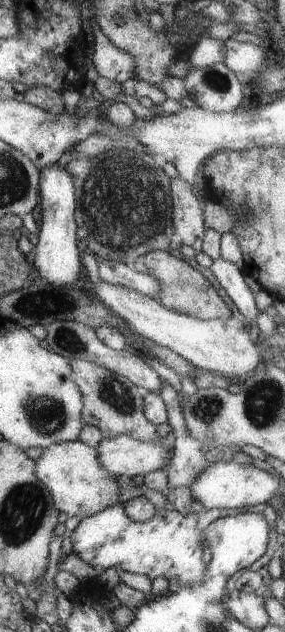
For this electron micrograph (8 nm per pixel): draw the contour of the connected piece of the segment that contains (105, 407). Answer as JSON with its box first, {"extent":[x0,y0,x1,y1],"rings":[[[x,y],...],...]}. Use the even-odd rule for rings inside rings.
{"extent":[68,359,163,441],"rings":[[[83,359],[68,361],[72,368],[72,379],[83,395],[82,421],[85,425],[99,427],[105,439],[119,435],[129,435],[140,441],[163,439],[157,434],[157,426],[145,418],[143,412],[143,397],[148,391],[98,364]]]}

